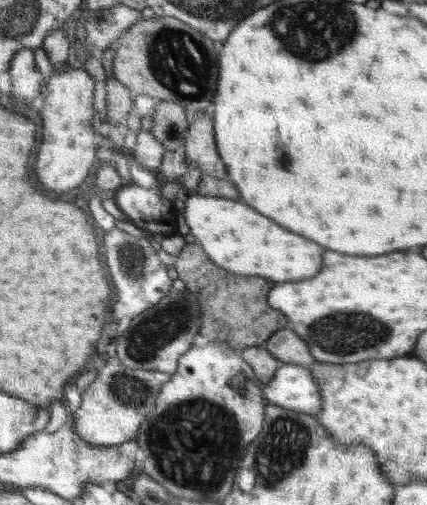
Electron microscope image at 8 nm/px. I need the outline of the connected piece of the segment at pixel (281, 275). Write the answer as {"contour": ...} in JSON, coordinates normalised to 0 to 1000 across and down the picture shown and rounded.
{"contour":[[[445,384],[431,430],[482,503],[520,531],[553,543],[607,547],[642,560],[698,556],[740,547],[754,531],[756,497],[735,475],[665,455],[595,412],[539,392]]]}

